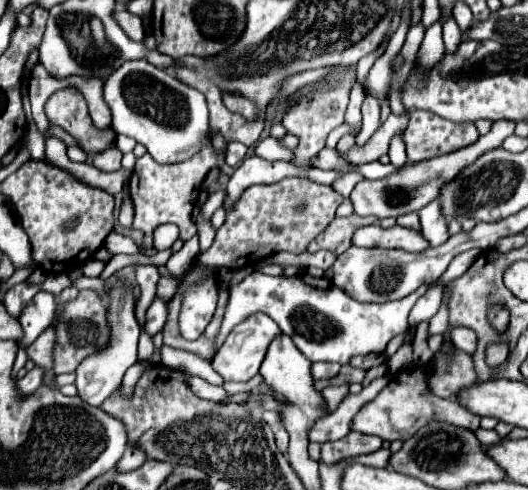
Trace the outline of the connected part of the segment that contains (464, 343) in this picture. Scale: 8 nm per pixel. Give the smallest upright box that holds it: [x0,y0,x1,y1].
[451,327,477,353]

